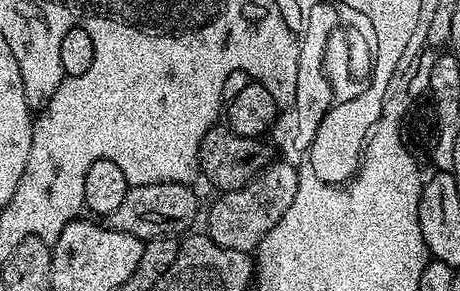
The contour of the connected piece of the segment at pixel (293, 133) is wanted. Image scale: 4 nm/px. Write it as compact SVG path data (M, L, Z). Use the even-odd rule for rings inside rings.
M305 32L302 35L300 54L297 56L297 70L294 73L294 88L292 87L291 102L280 113L270 131L270 139L278 148L285 163L295 166L301 165L315 140L315 134L319 130L320 122L327 110L333 105L334 95L328 82L324 69L324 58L327 43L331 32L327 36L314 36L314 32Z

